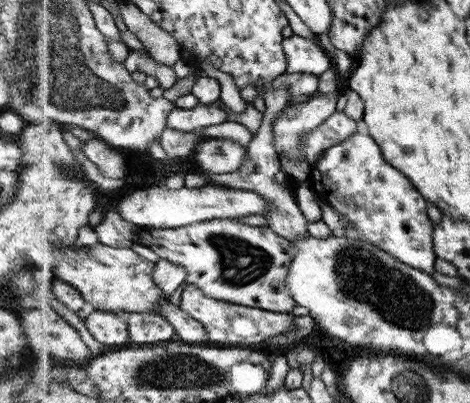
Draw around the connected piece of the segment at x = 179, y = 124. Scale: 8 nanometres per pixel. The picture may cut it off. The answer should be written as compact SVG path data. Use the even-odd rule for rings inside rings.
M213 103L200 105L195 109L185 109L176 106L169 117L169 128L180 131L197 131L229 121L229 114Z

